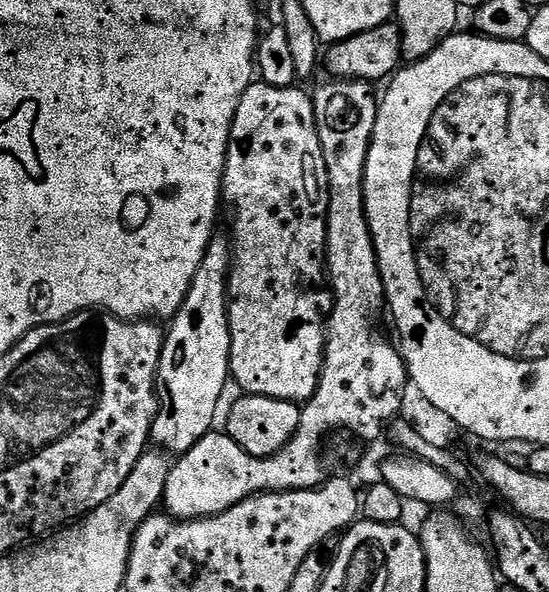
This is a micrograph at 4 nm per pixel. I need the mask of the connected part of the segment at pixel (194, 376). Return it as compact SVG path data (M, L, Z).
M222 233L212 235L197 277L193 277L193 285L189 285L189 293L175 318L170 320L163 340L157 380L159 411L151 426L151 438L156 448L175 457L193 449L216 426L219 398L227 383L229 387L231 330L227 316L227 281L232 262L232 240Z

